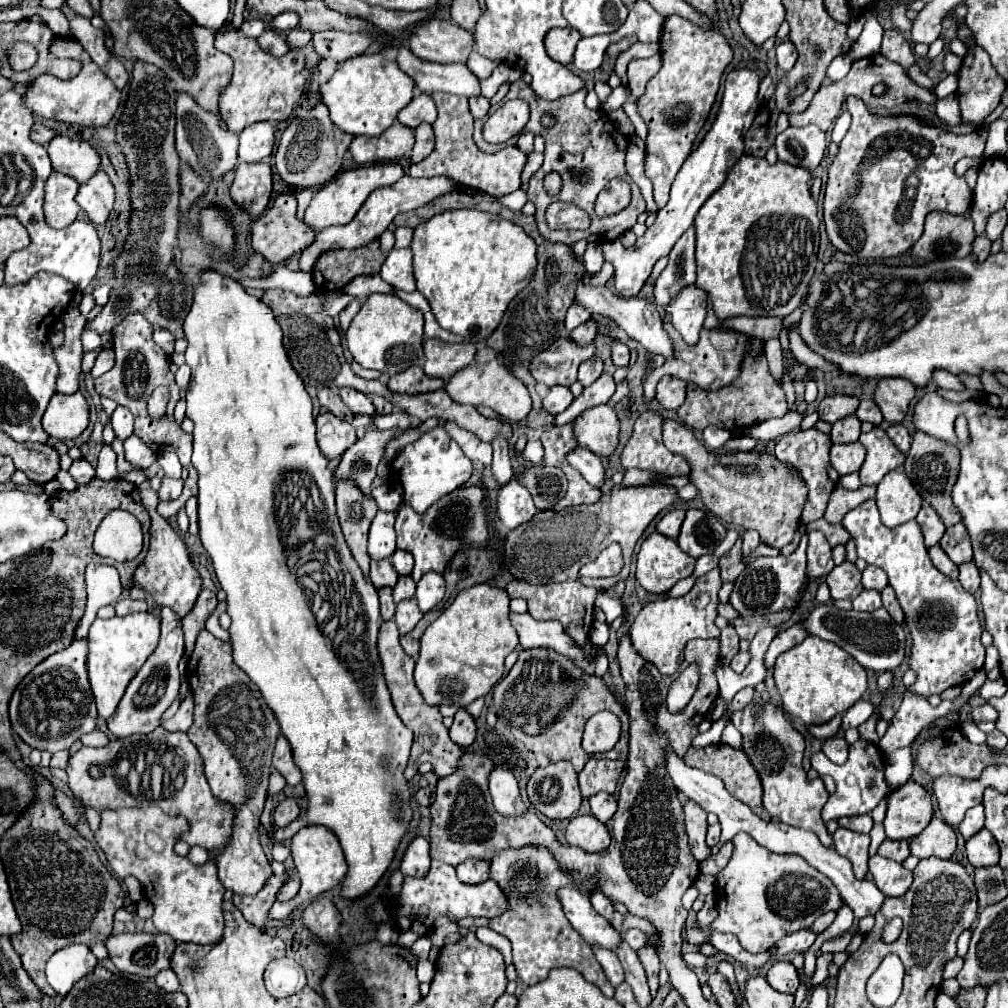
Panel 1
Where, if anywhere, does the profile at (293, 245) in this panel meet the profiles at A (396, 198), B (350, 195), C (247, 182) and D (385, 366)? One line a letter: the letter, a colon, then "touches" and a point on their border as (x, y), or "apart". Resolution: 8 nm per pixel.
A: touches (313, 240)
B: touches (309, 225)
C: touches (266, 209)
D: apart

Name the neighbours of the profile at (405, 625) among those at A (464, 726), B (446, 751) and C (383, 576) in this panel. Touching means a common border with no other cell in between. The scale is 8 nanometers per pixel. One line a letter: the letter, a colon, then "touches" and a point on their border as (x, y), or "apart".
A: apart
B: touches (396, 626)
C: apart

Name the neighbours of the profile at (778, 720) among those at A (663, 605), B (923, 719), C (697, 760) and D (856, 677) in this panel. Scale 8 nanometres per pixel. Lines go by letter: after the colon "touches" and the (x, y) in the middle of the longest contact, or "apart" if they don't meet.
A: apart
B: apart
C: touches (760, 780)
D: touches (783, 710)

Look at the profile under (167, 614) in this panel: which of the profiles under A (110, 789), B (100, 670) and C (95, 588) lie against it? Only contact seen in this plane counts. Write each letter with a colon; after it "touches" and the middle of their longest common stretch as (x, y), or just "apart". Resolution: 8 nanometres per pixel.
A: touches (135, 733)
B: touches (138, 670)
C: apart

